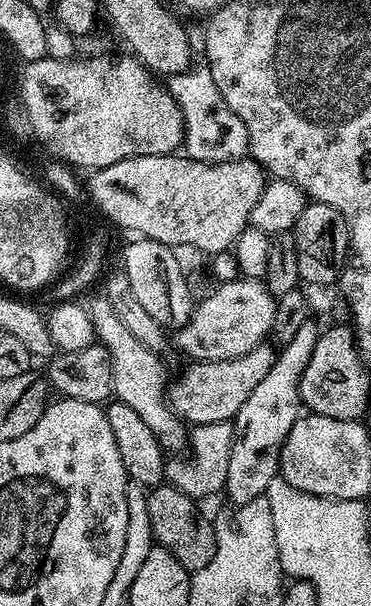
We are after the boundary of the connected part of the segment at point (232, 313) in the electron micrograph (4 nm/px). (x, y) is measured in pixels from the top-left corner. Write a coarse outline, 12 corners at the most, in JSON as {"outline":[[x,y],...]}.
{"outline":[[224,281],[174,330],[192,362],[233,359],[268,340],[276,297]]}

